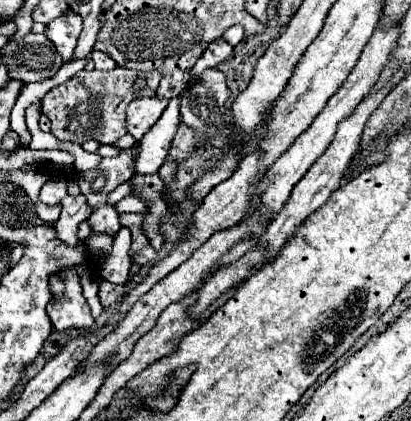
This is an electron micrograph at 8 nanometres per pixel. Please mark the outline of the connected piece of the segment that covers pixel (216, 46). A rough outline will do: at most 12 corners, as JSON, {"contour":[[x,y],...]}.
{"contour":[[221,39],[209,43],[191,71],[219,67],[233,55],[233,47]]}

